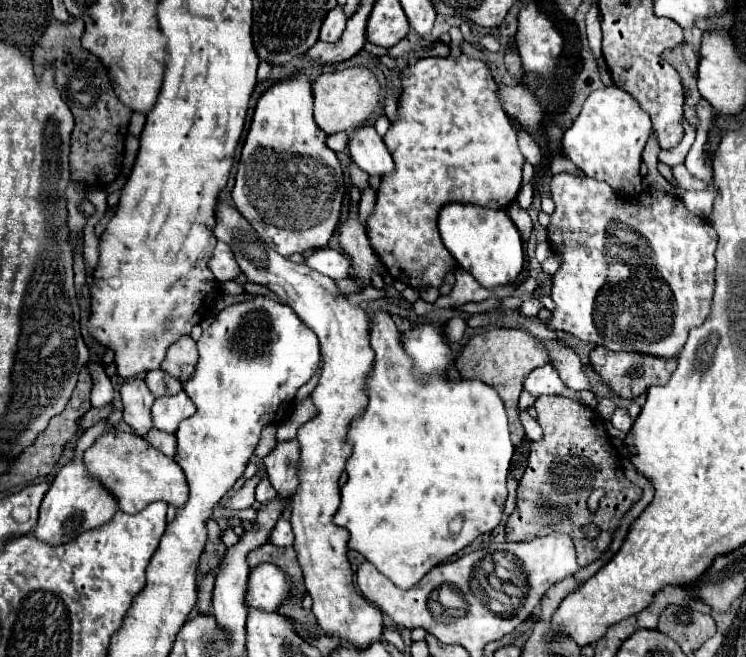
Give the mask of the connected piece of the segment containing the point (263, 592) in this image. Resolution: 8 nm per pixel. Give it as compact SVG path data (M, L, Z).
M260 564L250 572L246 604L266 612L278 610L296 594L296 584L276 564Z

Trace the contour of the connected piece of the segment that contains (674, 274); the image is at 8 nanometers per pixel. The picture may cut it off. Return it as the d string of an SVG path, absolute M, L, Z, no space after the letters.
M568 172L554 176L550 190L556 210L550 216L548 242L560 256L560 268L552 276L552 300L556 308L550 320L542 324L614 352L674 358L682 350L682 344L686 344L690 328L702 324L710 312L716 264L714 228L704 218L692 214L682 198L666 192L642 192L626 200L606 182Z

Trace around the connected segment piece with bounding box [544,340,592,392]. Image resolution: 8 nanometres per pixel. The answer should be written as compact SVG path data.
M544 342L546 348L550 350L552 356L552 366L556 368L560 380L570 388L570 390L592 390L590 380L586 376L586 372L582 370L582 362L580 358L574 354L574 350L562 346L560 342Z

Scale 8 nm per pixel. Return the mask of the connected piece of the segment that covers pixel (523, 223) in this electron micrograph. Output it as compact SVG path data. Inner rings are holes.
M512 204L506 212L508 212L508 216L512 218L512 222L516 224L516 228L520 230L523 240L528 241L530 238L530 232L532 232L532 222L530 222L528 212L522 210L518 204Z

